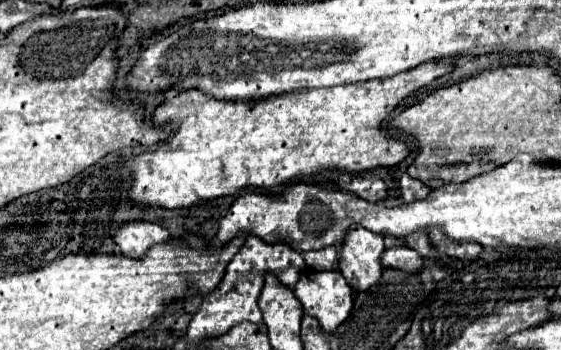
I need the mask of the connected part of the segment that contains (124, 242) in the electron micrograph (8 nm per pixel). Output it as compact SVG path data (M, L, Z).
M150 221L124 223L114 235L114 243L120 247L122 255L128 255L132 259L140 259L148 251L148 247L168 241L170 233L164 227Z

